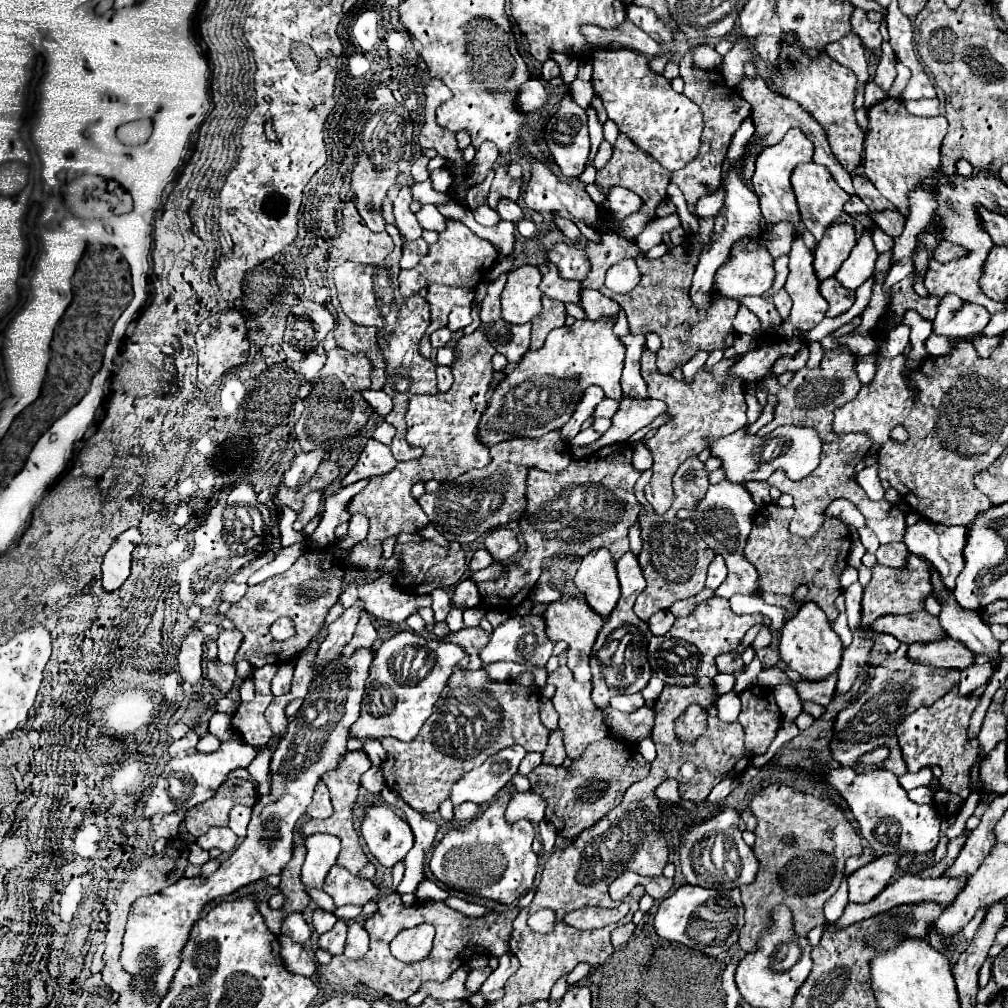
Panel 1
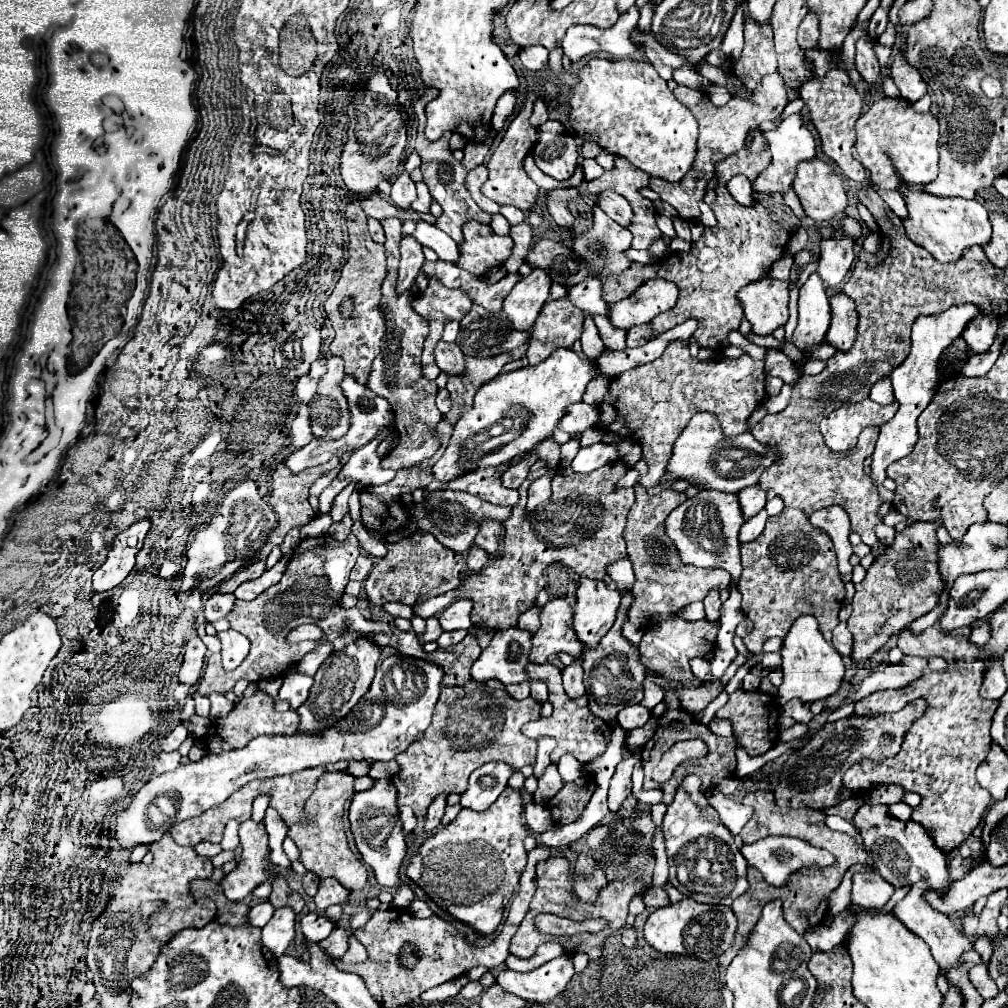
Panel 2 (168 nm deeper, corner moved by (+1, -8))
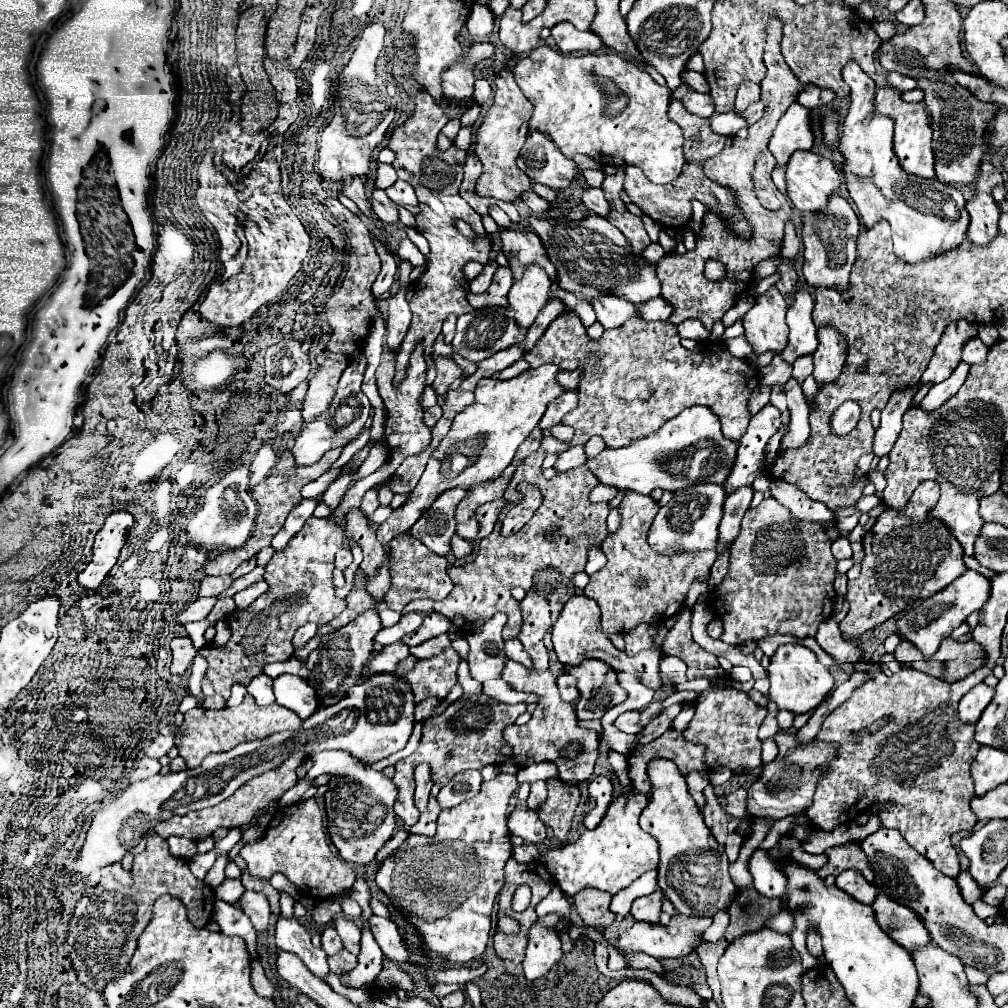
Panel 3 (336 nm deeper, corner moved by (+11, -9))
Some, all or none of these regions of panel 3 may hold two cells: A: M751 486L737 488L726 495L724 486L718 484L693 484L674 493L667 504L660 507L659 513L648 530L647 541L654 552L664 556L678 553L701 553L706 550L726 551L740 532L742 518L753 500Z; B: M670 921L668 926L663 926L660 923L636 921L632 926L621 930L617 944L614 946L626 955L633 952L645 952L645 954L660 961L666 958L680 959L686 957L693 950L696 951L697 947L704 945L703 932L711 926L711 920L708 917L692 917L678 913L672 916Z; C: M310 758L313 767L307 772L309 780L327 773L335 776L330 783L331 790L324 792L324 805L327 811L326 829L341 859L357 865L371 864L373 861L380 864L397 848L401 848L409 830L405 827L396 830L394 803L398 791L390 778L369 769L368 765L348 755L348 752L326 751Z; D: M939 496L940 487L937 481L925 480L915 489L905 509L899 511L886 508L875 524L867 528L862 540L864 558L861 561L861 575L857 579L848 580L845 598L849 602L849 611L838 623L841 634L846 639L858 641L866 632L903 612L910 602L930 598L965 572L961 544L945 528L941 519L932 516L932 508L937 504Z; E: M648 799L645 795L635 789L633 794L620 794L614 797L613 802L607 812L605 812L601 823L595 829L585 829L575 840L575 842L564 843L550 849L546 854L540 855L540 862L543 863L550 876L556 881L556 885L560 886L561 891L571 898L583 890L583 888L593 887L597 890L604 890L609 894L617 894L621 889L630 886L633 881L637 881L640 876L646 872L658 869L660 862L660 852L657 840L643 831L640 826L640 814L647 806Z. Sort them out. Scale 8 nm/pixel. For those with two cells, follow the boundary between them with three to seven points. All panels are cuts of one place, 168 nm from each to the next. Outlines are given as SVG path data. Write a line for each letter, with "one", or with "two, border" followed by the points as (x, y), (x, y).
A: two, border (726, 495), (722, 503), (722, 515), (718, 526), (716, 549)
B: one
C: two, border (396, 830), (378, 850), (375, 856), (376, 860)
D: one
E: one

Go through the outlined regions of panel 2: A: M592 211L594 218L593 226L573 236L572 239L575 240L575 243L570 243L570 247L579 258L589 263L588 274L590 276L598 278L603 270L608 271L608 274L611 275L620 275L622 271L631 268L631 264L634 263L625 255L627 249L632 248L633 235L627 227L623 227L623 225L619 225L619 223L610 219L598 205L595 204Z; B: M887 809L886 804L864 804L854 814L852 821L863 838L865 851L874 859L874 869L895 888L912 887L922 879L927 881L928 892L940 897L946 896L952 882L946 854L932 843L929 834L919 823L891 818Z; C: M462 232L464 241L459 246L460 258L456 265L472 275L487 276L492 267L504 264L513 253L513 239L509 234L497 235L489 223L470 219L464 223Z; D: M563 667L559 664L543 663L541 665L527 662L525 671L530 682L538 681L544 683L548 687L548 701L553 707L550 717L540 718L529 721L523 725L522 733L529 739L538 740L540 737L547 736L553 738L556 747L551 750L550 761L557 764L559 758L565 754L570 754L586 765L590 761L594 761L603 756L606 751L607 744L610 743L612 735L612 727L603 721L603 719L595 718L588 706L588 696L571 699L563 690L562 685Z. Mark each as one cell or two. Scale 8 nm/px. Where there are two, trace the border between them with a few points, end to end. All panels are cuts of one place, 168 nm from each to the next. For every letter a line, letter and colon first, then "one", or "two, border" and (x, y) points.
A: one
B: one
C: one
D: one

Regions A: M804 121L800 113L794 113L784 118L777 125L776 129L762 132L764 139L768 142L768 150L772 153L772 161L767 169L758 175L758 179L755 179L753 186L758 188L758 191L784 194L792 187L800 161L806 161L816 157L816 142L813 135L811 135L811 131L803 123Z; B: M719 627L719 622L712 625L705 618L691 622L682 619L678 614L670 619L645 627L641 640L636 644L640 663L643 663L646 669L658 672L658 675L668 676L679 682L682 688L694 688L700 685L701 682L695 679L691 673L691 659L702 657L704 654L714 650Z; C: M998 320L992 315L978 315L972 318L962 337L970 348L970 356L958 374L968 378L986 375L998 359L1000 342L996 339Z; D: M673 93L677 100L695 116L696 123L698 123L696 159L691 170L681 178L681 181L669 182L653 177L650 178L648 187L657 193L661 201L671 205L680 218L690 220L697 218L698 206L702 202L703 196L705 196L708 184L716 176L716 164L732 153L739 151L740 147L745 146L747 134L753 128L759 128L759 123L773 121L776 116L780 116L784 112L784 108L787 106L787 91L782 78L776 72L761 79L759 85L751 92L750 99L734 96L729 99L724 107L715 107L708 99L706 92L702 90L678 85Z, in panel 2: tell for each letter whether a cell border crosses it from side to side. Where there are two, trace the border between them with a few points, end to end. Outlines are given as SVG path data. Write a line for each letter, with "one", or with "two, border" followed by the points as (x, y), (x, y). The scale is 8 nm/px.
A: one
B: one
C: two, border (996, 339), (985, 352), (971, 353)
D: one

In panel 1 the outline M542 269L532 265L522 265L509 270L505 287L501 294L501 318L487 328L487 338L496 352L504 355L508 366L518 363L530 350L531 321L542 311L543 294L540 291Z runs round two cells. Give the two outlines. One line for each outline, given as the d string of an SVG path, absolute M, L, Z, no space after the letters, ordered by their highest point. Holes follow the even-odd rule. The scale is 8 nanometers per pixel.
M522 265L509 270L505 287L501 294L501 318L513 325L529 323L542 311L543 294L540 291L542 269L532 265Z
M499 318L487 328L487 338L496 352L508 360L508 366L516 364L530 350L531 322L513 325Z

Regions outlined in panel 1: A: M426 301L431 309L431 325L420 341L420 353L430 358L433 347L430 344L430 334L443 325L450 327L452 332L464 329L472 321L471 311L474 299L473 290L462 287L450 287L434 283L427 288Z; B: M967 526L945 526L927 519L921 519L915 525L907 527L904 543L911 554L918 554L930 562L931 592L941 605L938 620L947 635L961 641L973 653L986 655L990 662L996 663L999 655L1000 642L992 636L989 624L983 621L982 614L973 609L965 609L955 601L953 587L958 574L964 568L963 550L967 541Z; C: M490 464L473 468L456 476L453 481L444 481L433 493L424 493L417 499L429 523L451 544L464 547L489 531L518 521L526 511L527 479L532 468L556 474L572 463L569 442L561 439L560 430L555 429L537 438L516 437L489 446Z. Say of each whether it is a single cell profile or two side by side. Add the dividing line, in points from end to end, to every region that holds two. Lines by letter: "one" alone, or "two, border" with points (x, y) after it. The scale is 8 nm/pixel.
A: two, border (470, 306), (455, 306), (448, 313), (447, 323)
B: two, border (931, 566), (938, 573), (942, 582), (952, 589)
C: one

